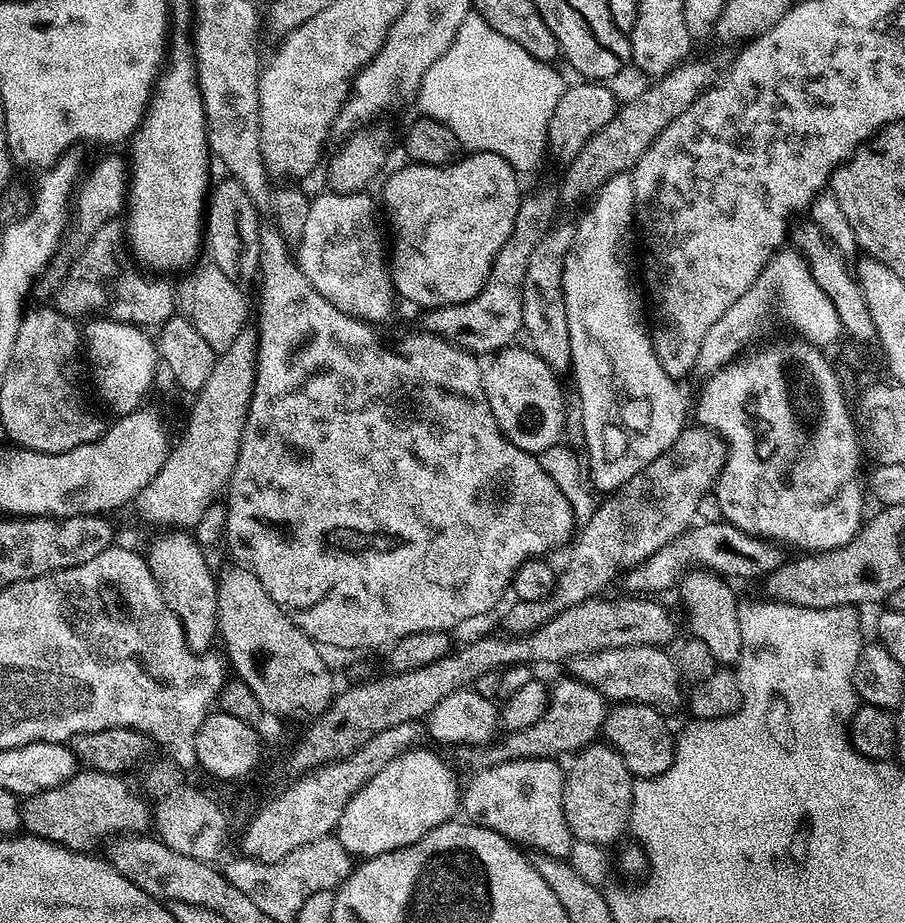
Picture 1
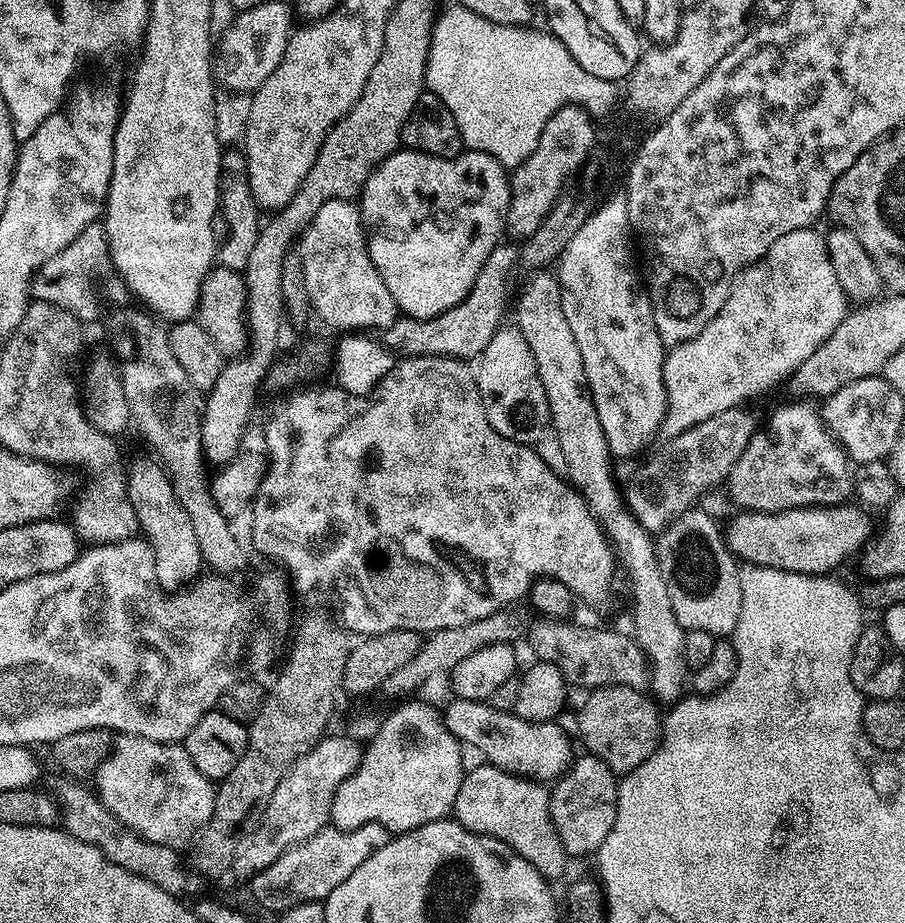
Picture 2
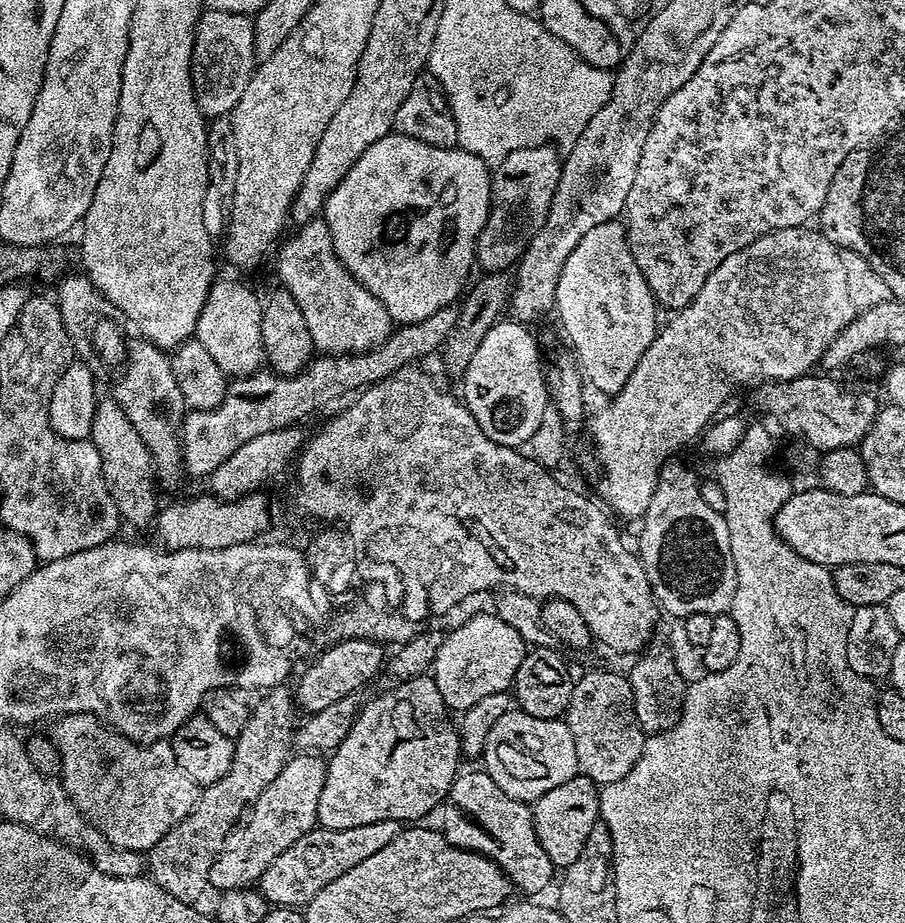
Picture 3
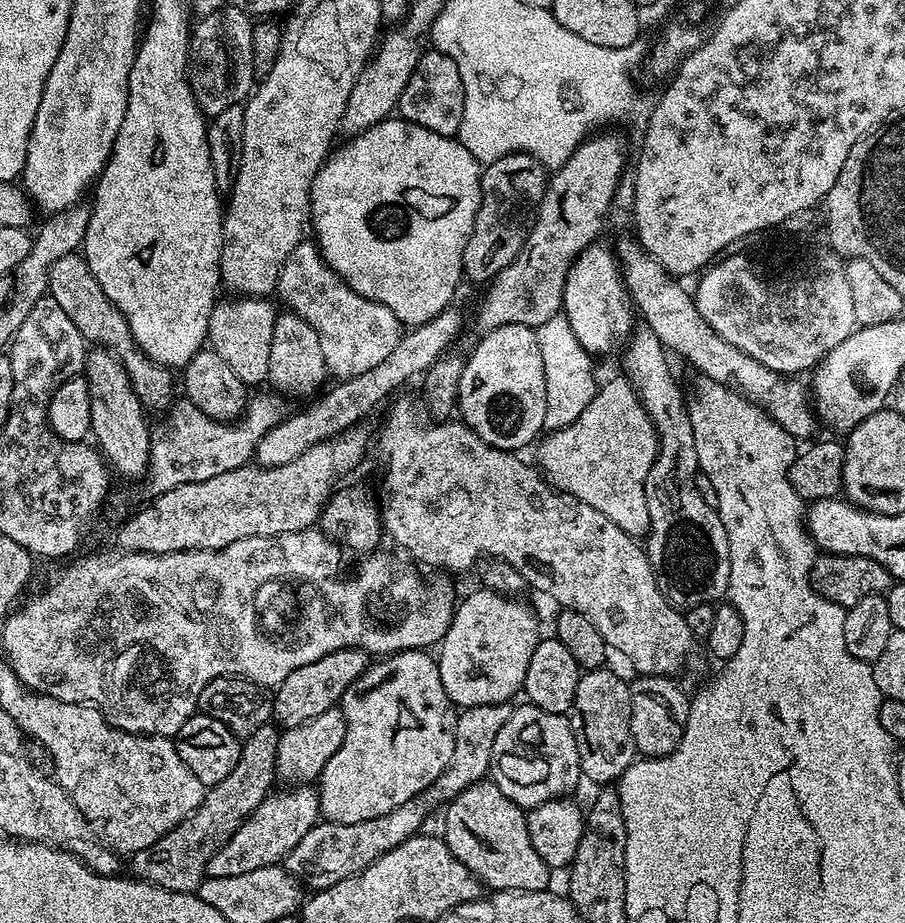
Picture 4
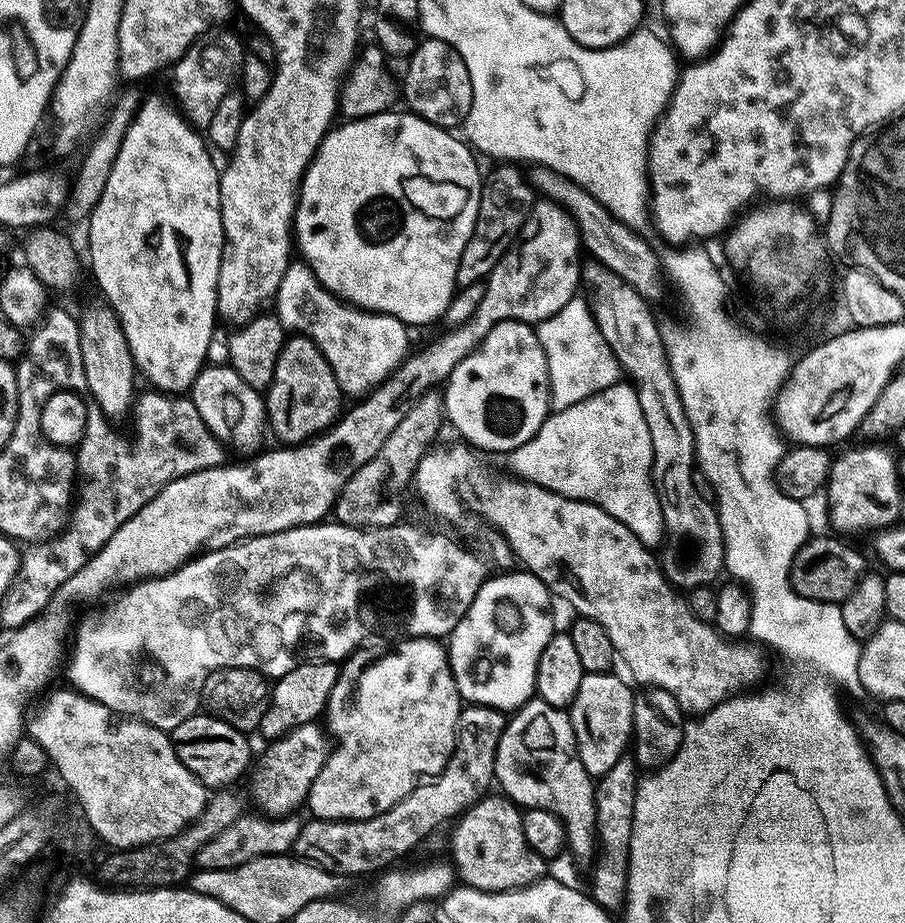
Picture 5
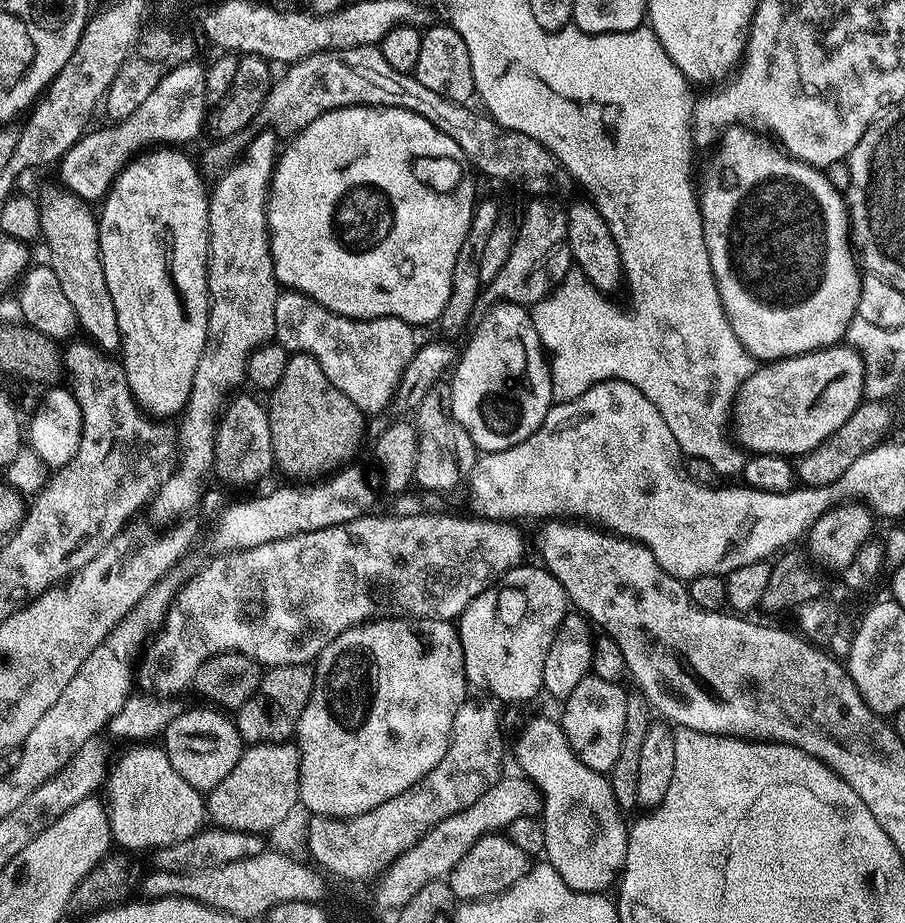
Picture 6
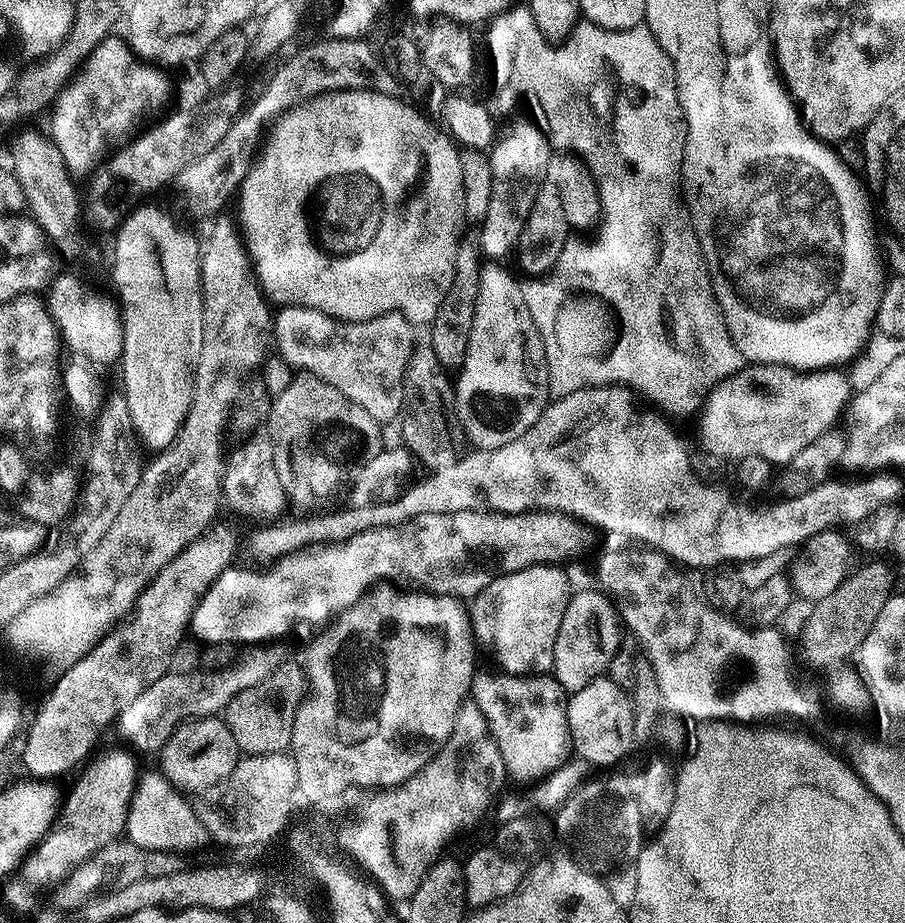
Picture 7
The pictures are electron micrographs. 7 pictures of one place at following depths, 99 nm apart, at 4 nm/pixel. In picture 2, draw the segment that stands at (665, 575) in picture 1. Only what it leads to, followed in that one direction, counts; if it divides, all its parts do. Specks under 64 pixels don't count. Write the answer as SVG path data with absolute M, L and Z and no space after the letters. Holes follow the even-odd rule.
M852 502L791 508L785 512L740 510L727 521L723 529L724 543L737 561L804 572L808 576L831 573L831 568L838 567L851 552L859 553L873 532L874 524L872 528L871 522Z

